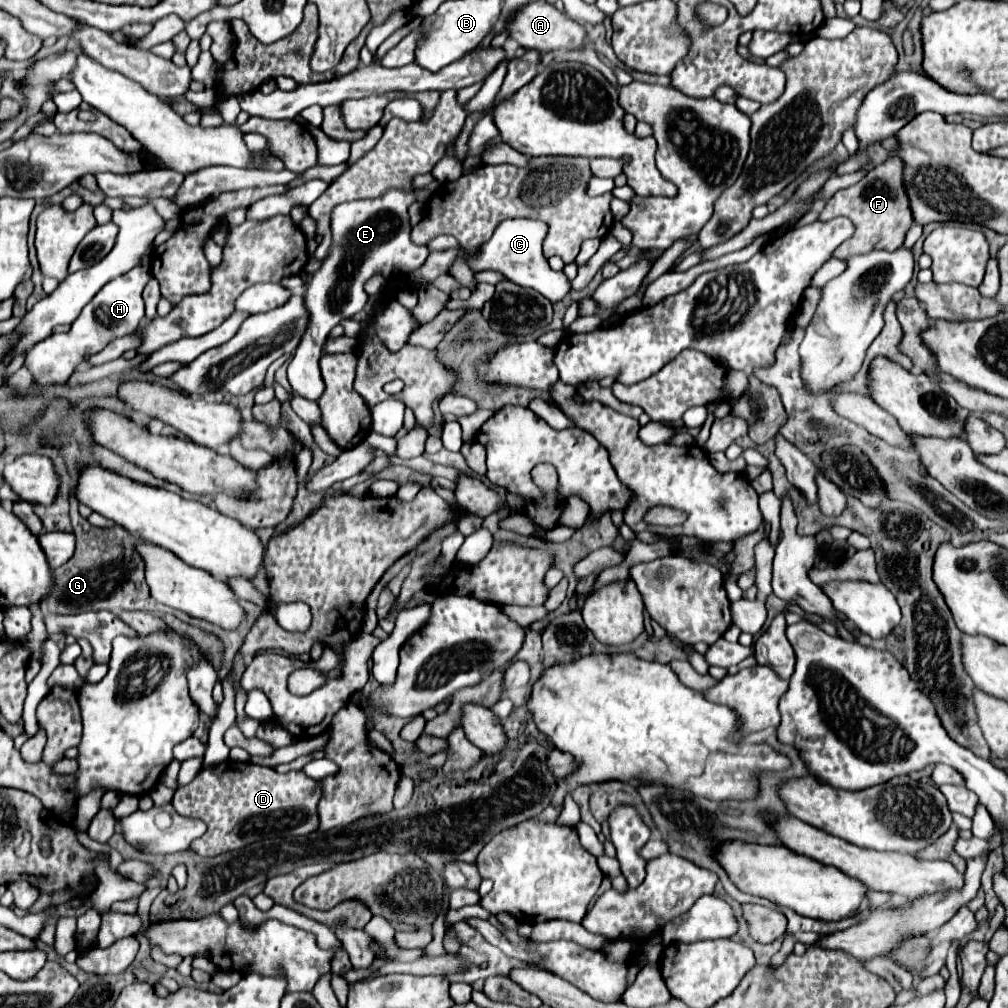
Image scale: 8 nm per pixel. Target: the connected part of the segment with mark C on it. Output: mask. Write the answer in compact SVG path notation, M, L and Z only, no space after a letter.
M513 218L513 220L503 220L497 228L489 244L485 244L479 252L479 256L471 258L465 254L467 264L471 270L497 270L503 276L507 276L511 282L523 286L523 288L533 288L539 294L543 294L547 300L553 304L563 300L567 292L571 290L571 282L563 272L555 272L549 268L547 258L541 252L543 240L547 236L547 224L543 220L531 220L531 218Z

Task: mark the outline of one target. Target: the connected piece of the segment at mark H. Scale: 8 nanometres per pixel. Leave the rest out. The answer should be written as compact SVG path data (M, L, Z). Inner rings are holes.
M149 266L133 268L131 272L111 280L109 284L105 284L103 292L97 292L97 296L83 308L83 312L71 324L71 330L67 334L51 334L47 340L35 344L25 360L25 366L33 374L33 380L39 384L65 382L79 364L83 364L89 356L101 352L111 340L135 332L145 316L141 292L149 280L151 280Z

